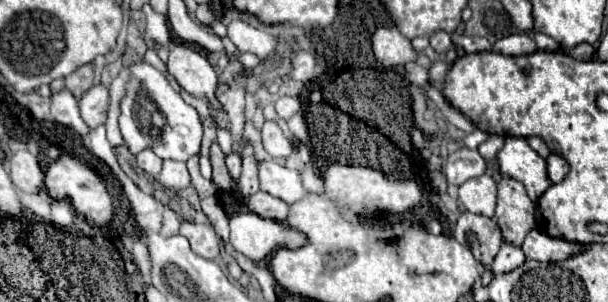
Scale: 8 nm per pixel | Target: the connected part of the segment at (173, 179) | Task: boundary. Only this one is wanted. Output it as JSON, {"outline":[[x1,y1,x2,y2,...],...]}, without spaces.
{"outline":[[166,160,166,162,164,162,164,168,162,168,160,176,158,176,158,182,160,182,162,186,174,190,174,192,192,186,192,182,190,182,190,172,188,172,186,164,184,164,184,162,178,162,178,160]]}

